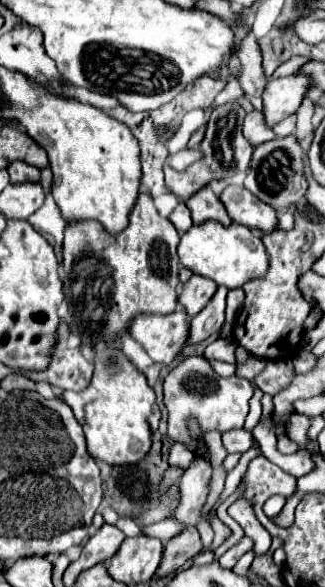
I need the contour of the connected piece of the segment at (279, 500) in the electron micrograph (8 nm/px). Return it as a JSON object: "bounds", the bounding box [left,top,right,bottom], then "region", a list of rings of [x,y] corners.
{"bounds":[263,495,286,517],"region":[[[271,495],[267,501],[265,501],[265,505],[263,505],[263,511],[265,511],[265,515],[267,517],[273,517],[273,515],[277,515],[281,509],[283,509],[283,505],[285,505],[286,499],[283,495]]]}

